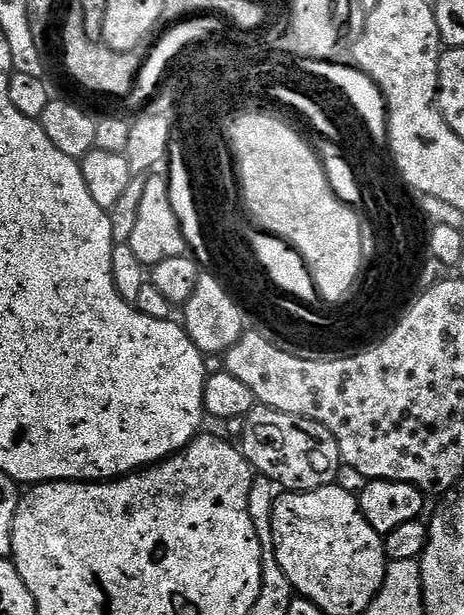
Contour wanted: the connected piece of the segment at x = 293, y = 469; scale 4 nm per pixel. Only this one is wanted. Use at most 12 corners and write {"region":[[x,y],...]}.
{"region":[[257,404],[241,453],[282,491],[343,470],[323,424]]}

